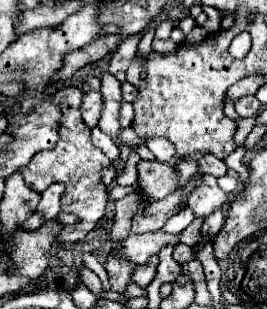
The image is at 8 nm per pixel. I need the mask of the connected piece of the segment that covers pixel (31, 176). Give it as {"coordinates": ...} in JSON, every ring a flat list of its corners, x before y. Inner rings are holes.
{"coordinates":[[64,87,54,95,54,99,59,100,62,111,62,117,59,119,59,141,51,151,37,153,29,161,29,165,21,169,21,173,25,183,33,187,33,191,45,191,51,183,65,185,65,193,61,195,61,221,65,231,61,231,55,239,57,243,73,243,73,241,83,241,85,235,105,215,107,187,101,181,101,169,107,167,111,161,107,161,107,157,93,147,91,131,81,119,79,108,83,97,82,91,75,87],[69,215,77,215,77,217,67,219]]}

